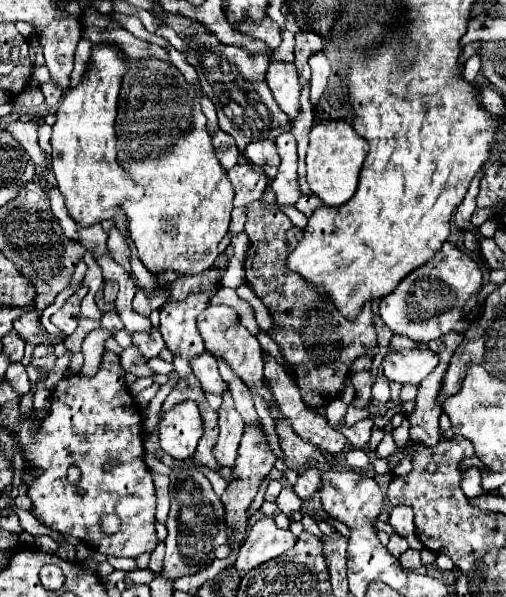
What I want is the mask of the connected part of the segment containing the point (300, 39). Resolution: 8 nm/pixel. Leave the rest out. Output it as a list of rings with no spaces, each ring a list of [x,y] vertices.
[[[299,30],[295,34],[295,66],[299,70],[299,76],[301,76],[301,86],[305,84],[305,80],[309,80],[311,72],[309,72],[309,56],[311,52],[315,50],[321,50],[323,42],[321,42],[321,36],[317,32],[309,32],[309,30]]]

